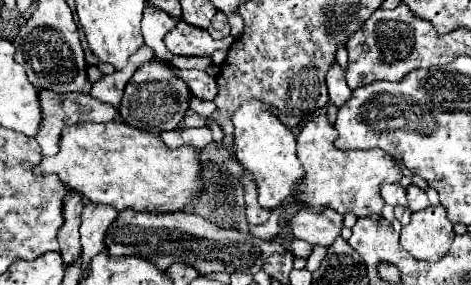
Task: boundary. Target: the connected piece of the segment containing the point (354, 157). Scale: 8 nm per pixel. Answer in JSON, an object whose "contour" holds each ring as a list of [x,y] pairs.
{"contour":[[[319,115],[305,123],[303,131],[297,135],[297,157],[303,163],[305,179],[299,185],[297,195],[307,207],[331,207],[337,213],[353,213],[355,217],[369,217],[381,213],[385,201],[381,197],[383,183],[399,183],[403,179],[397,161],[381,151],[343,151],[335,147],[337,129],[329,123],[327,115]]]}

